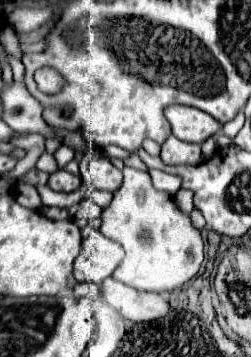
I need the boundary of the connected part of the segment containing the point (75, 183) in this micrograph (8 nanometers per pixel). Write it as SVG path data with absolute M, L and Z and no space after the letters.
M56 170L54 174L50 174L46 186L54 192L72 192L82 186L82 180L78 180L78 176L70 174L66 170Z

